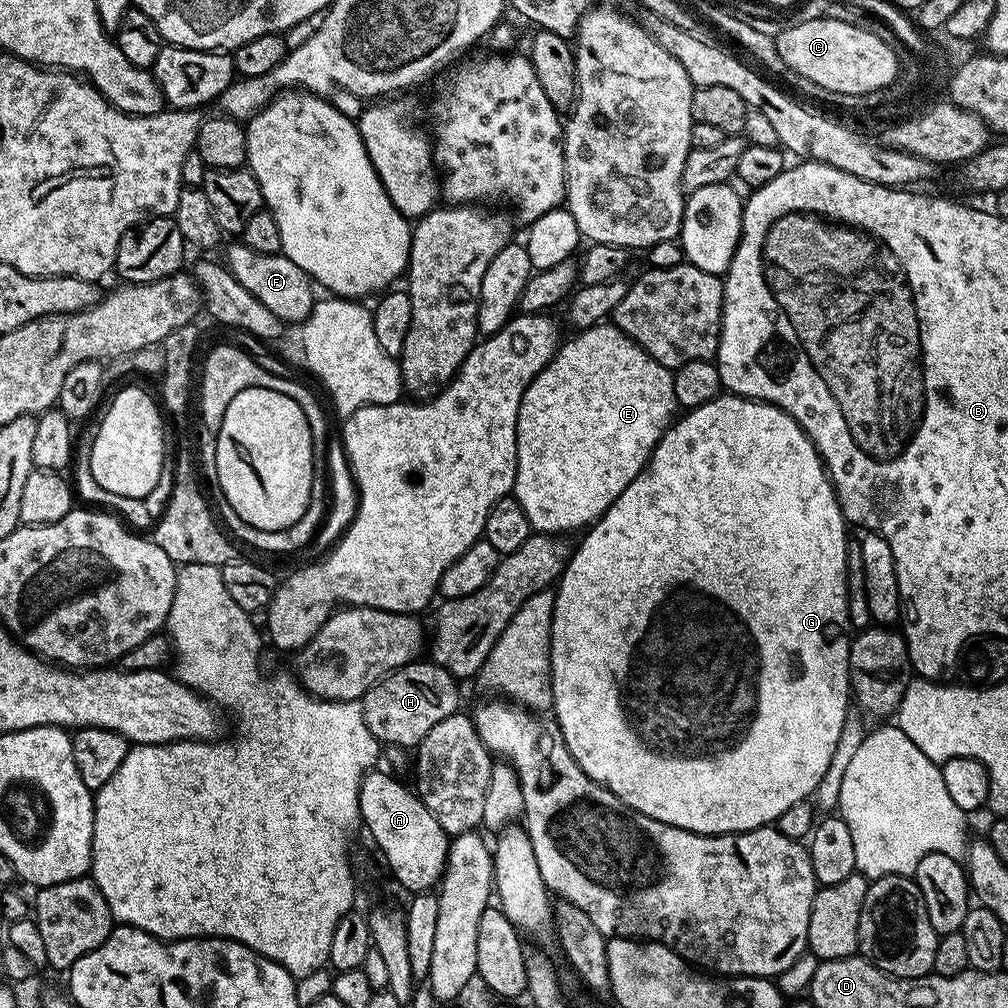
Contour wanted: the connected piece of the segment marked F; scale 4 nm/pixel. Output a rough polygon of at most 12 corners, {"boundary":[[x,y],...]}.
{"boundary":[[228,248],[232,277],[285,325],[303,325],[314,281],[280,252]]}

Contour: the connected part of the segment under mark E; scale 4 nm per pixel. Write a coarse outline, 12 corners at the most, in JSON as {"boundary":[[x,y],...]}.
{"boundary":[[611,322],[526,386],[514,499],[587,529],[678,412],[673,369]]}

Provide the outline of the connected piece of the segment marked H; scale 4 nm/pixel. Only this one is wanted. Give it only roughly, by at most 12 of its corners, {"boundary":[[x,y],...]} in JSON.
{"boundary":[[413,662],[360,700],[381,745],[415,749],[461,711],[456,677]]}

